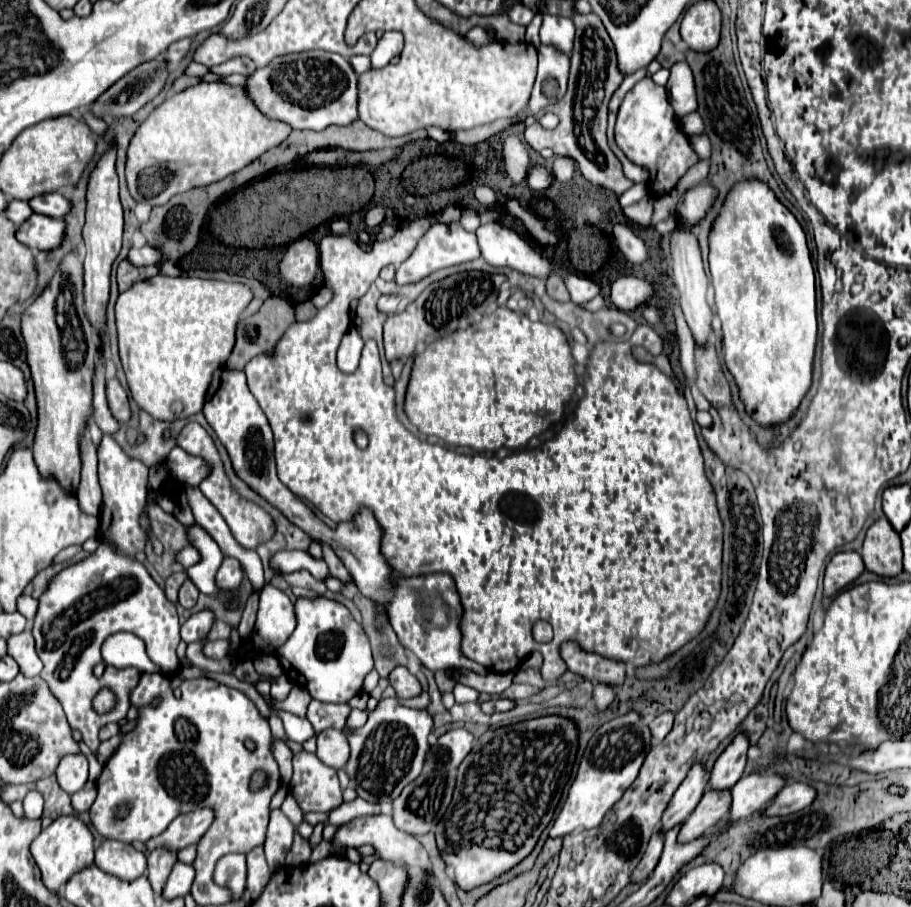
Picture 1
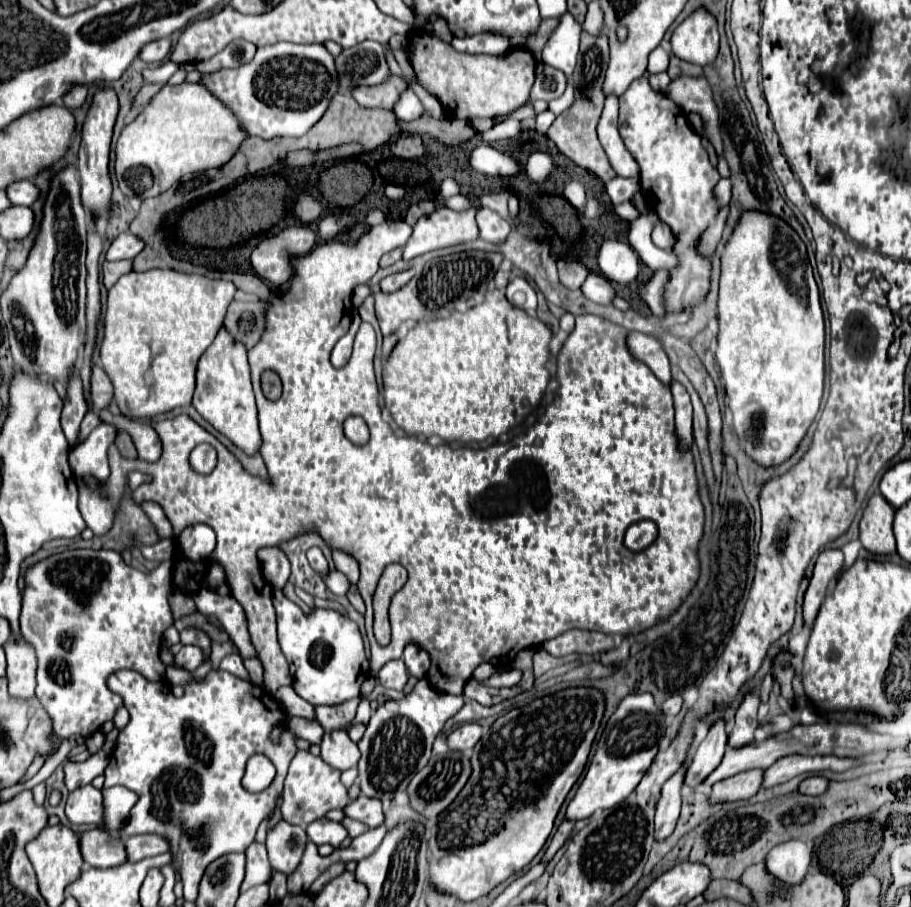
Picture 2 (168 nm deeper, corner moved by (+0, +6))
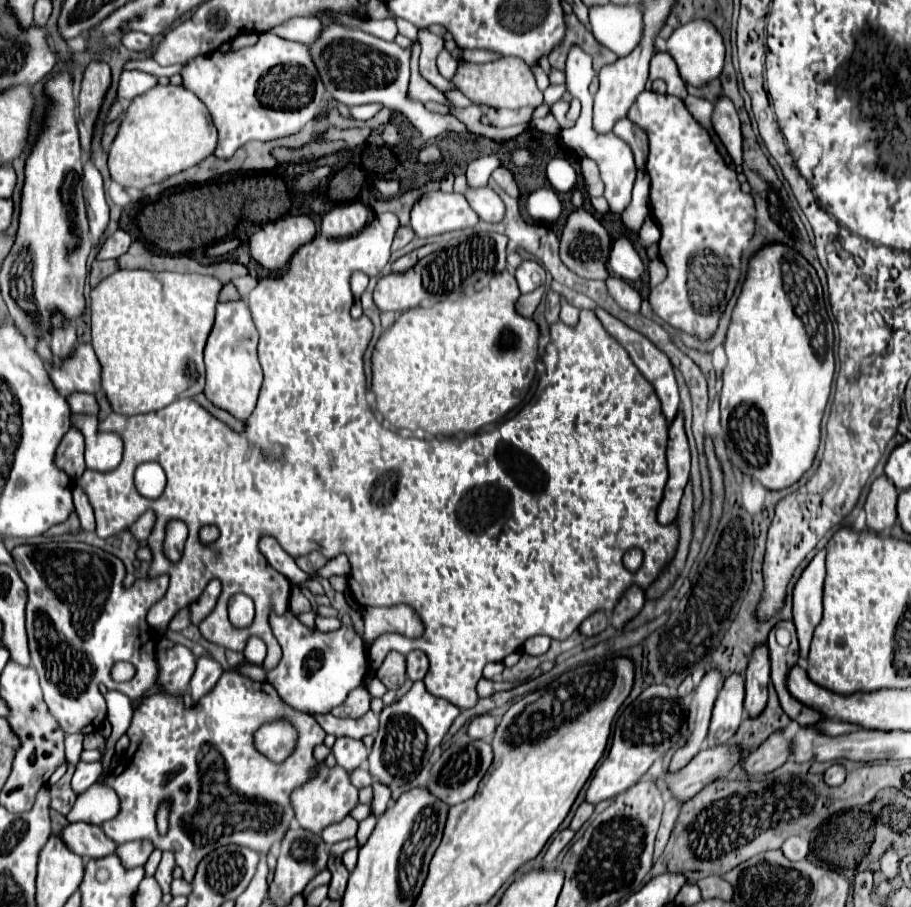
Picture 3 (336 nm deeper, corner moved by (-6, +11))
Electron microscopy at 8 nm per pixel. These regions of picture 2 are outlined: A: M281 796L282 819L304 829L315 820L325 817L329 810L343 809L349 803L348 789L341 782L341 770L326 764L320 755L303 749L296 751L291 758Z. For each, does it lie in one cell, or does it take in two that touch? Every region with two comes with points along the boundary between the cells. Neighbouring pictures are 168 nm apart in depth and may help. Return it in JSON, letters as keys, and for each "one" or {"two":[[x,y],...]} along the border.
{"A":"one"}

